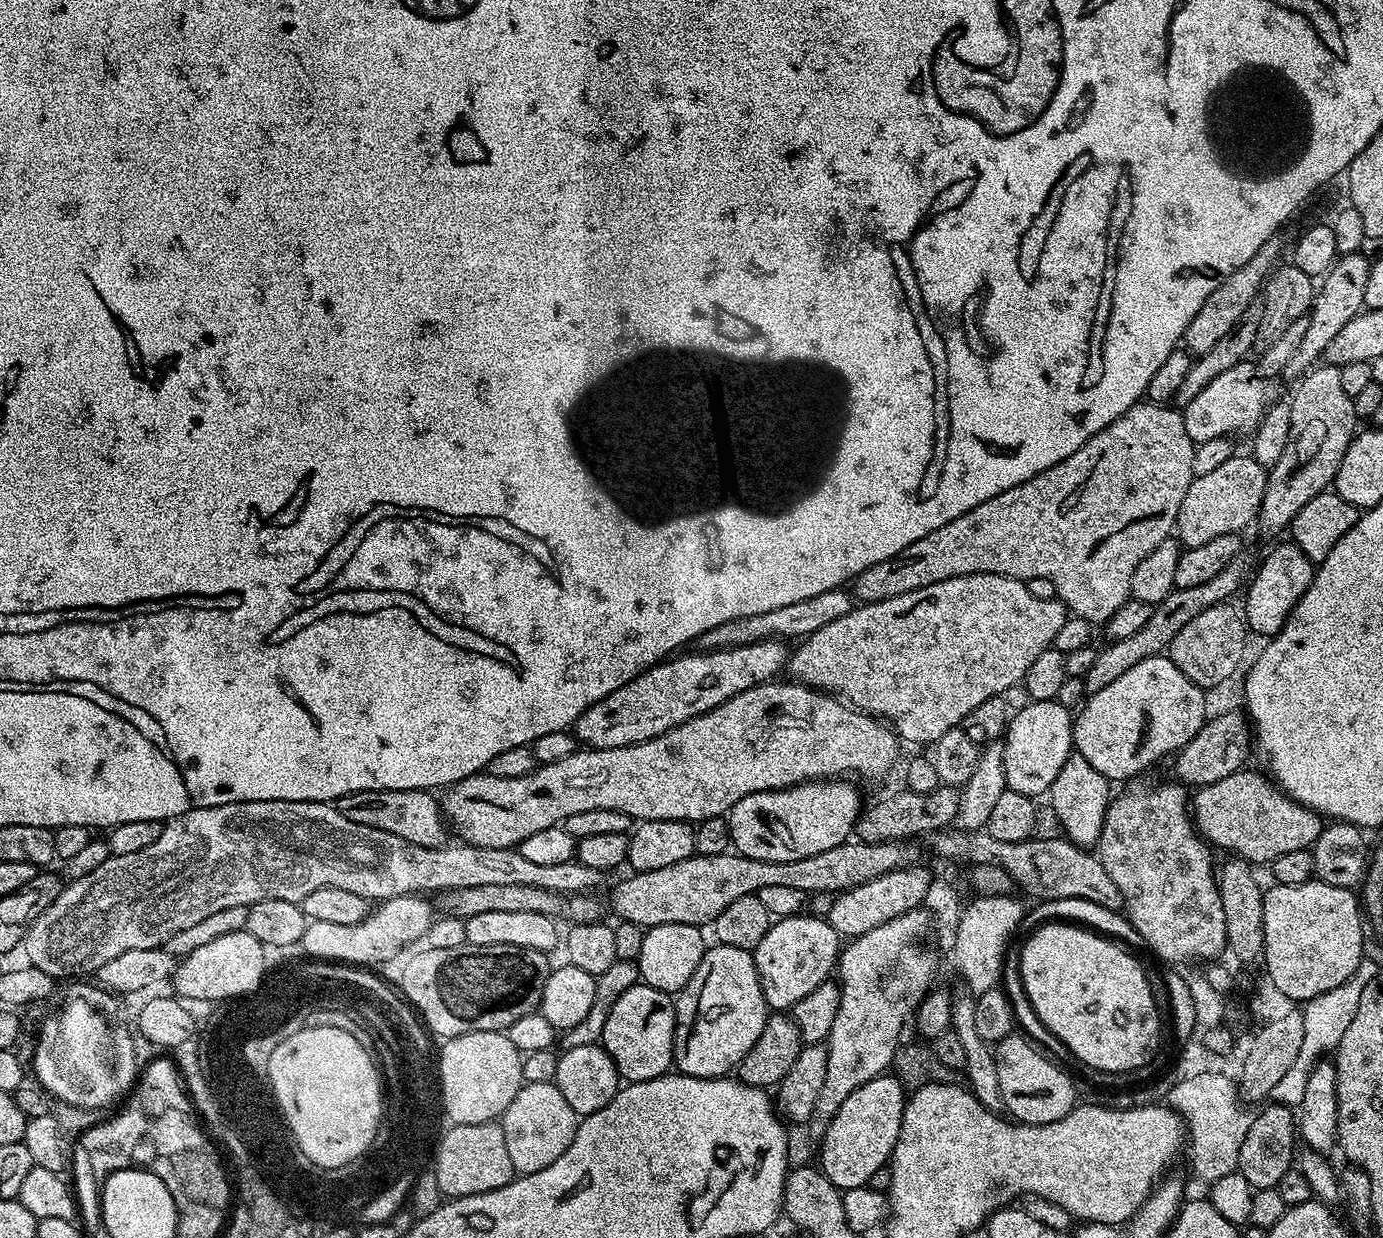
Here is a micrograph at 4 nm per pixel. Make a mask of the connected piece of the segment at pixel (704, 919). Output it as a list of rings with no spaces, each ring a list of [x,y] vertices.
[[[885,840],[882,844],[845,842],[834,850],[822,850],[810,858],[798,858],[789,864],[762,862],[729,850],[717,856],[694,855],[662,870],[632,872],[612,892],[612,908],[621,921],[638,924],[644,930],[663,924],[711,925],[713,920],[738,898],[754,896],[762,886],[794,886],[806,894],[839,894],[849,888],[868,884],[887,872],[921,863],[920,848],[909,840]]]

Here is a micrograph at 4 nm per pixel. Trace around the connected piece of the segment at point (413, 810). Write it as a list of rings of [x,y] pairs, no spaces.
[[[423,788],[355,792],[335,801],[334,807],[343,816],[350,818],[350,822],[374,826],[378,830],[386,830],[386,834],[398,834],[398,838],[406,838],[406,842],[414,842],[414,846],[439,848],[449,839],[450,828],[444,819],[441,801],[432,796],[435,795]]]

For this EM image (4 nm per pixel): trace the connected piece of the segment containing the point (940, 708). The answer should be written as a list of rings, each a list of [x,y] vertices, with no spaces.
[[[989,572],[946,578],[946,582],[934,582],[934,586],[922,586],[922,590],[914,590],[910,594],[898,594],[898,598],[886,598],[882,602],[853,607],[850,614],[837,618],[835,622],[829,622],[827,626],[822,626],[822,630],[814,630],[814,634],[801,639],[791,649],[786,672],[787,675],[792,675],[789,677],[793,681],[807,684],[810,688],[818,688],[821,692],[839,694],[852,707],[859,708],[860,711],[866,712],[870,716],[883,718],[891,725],[901,741],[909,740],[912,744],[932,746],[950,729],[961,727],[966,714],[970,714],[970,710],[974,710],[974,706],[986,702],[986,698],[1005,695],[1009,691],[1007,688],[1012,688],[1015,684],[1017,687],[1023,681],[1026,670],[1030,670],[1034,658],[1038,658],[1038,654],[1042,654],[1042,650],[1055,645],[1058,629],[1062,626],[1062,622],[1068,620],[1069,615],[1068,609],[1059,598],[1055,600],[1034,598],[1034,594],[1030,594],[1027,583],[1023,580],[1015,580],[1009,576],[999,576]]]

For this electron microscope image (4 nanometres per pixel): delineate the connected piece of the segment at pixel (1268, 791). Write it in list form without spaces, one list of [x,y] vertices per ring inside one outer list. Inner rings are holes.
[[[1248,771],[1235,772],[1230,778],[1222,778],[1222,782],[1195,789],[1190,811],[1196,822],[1196,831],[1213,849],[1225,848],[1228,854],[1253,866],[1268,866],[1290,850],[1311,848],[1325,826],[1320,813],[1311,812],[1284,795],[1263,771]]]

